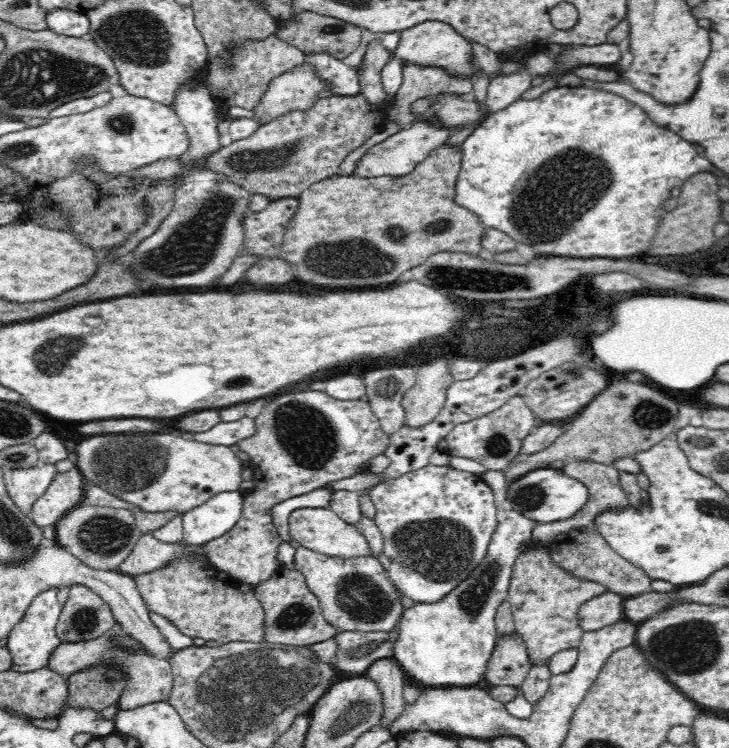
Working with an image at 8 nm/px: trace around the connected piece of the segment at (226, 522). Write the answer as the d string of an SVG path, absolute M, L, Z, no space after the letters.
M220 492L204 504L182 514L182 543L205 546L236 526L242 518L245 492Z

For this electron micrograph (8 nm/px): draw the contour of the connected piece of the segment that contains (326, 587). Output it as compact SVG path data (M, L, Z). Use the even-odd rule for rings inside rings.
M300 546L295 550L294 564L319 599L324 619L340 631L394 631L406 612L402 604L403 593L396 588L389 572L376 557L336 558Z

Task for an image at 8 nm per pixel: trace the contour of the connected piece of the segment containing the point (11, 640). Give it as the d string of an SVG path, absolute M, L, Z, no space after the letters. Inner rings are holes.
M51 588L36 596L28 607L28 612L26 612L24 620L16 624L14 629L9 632L3 645L6 646L10 651L10 655L12 655L12 664L10 666L12 671L27 673L46 667L49 668L51 654L59 647L59 644L62 643L55 631L61 610L63 609L63 606L58 602L56 592L57 588Z

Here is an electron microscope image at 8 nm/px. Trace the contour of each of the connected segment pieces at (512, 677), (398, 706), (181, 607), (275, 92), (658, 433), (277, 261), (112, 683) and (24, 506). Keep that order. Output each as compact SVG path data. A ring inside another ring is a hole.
M517 632L500 634L483 678L494 686L519 687L530 667L528 649Z
M388 657L373 662L366 676L378 685L382 695L384 710L375 728L390 731L392 723L401 715L405 707L403 692L407 680L404 671L394 658Z
M197 560L172 561L164 568L135 575L138 590L152 613L160 614L174 623L186 636L215 640L220 644L232 641L262 642L265 640L266 615L255 595L255 585L243 583L227 572L204 567Z
M304 62L302 65L296 66L288 72L284 72L284 75L276 76L276 79L272 78L266 92L264 92L260 102L252 108L254 112L254 118L260 126L266 126L270 121L282 115L291 113L292 111L307 111L311 109L317 100L326 98L326 94L331 90L331 82L325 82L318 75L318 69L310 63Z
M627 375L612 376L612 382L594 399L588 403L565 428L565 431L548 448L528 455L525 462L516 464L506 474L506 481L512 482L520 479L524 474L538 468L550 468L552 462L560 463L560 460L594 461L611 465L616 458L624 456L632 457L640 450L648 450L660 440L664 440L670 432L675 432L678 418L678 404L656 392L648 386L648 382L642 376L629 377Z
M280 256L262 257L247 270L246 276L250 282L262 286L288 284L292 280L297 280L292 265Z
M92 667L67 678L67 707L91 708L100 712L109 706L117 706L120 694L126 686L126 677L114 667Z
M53 464L4 470L7 494L15 502L15 506L26 515L32 514L36 500L47 492L56 476L57 470Z

